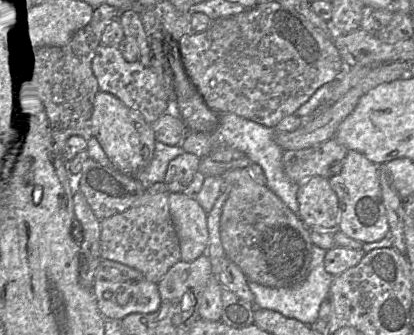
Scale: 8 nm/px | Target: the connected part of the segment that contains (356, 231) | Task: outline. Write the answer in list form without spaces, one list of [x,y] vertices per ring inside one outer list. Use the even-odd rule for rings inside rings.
[[[348,150],[341,161],[339,173],[333,174],[328,180],[338,197],[338,230],[363,243],[376,242],[389,235],[387,214],[382,202],[378,165],[359,152]]]

